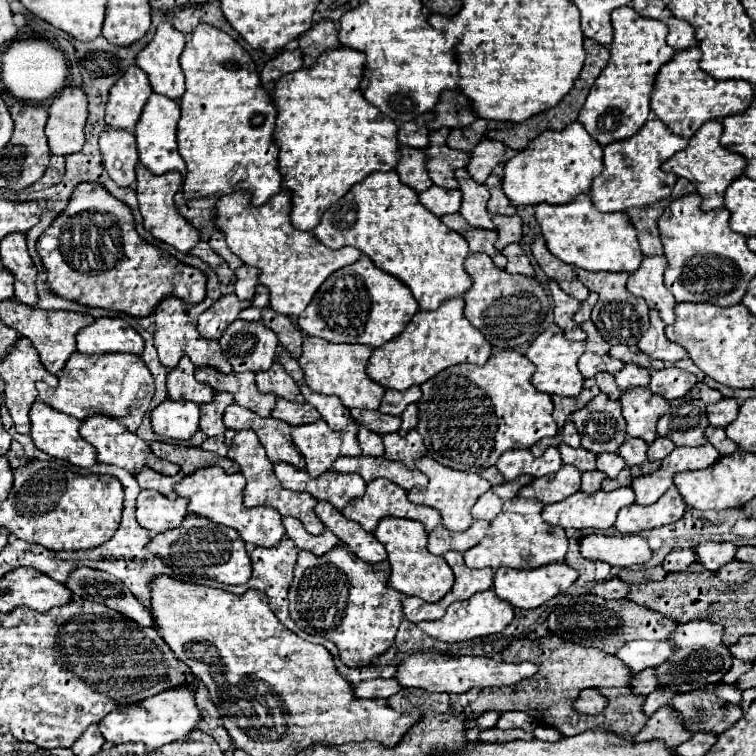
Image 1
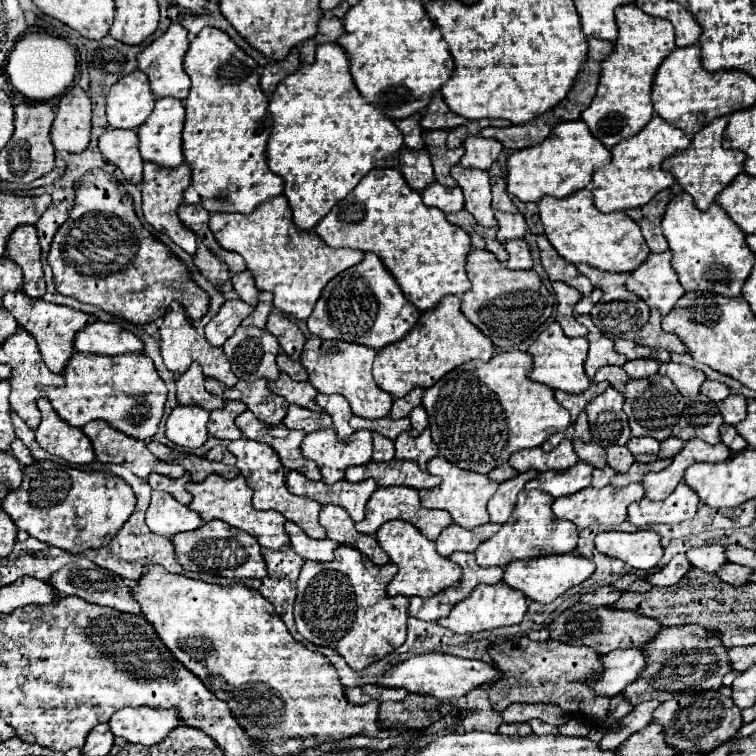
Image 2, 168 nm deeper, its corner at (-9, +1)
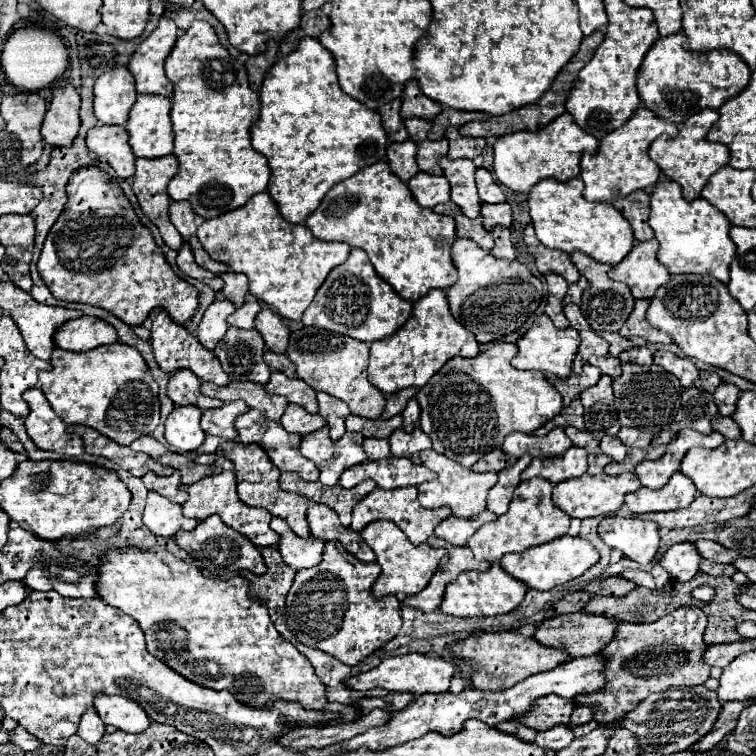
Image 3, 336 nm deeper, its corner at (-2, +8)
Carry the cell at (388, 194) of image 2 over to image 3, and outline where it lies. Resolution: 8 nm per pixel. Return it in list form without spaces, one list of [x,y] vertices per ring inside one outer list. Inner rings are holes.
[[[375,162],[351,178],[333,186],[321,200],[317,212],[313,212],[305,226],[313,232],[315,238],[327,242],[347,242],[349,246],[363,248],[369,254],[369,260],[377,274],[387,280],[395,292],[407,302],[417,302],[433,288],[449,288],[457,282],[457,268],[451,260],[451,246],[455,244],[455,220],[451,216],[435,214],[431,208],[421,208],[411,196],[405,182],[401,182],[393,172],[389,172],[387,162]]]

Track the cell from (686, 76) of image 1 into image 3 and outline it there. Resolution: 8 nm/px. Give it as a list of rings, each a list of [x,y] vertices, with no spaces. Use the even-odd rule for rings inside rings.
[[[681,32],[659,38],[657,44],[647,52],[637,76],[637,90],[645,108],[663,120],[675,122],[677,126],[703,108],[719,110],[719,106],[737,96],[751,78],[749,66],[737,54],[727,50],[695,54],[685,48],[685,40],[687,38]]]

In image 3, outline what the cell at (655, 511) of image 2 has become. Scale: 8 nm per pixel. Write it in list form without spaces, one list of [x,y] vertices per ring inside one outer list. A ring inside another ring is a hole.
[[[675,472],[661,490],[649,490],[641,486],[637,492],[627,494],[625,506],[633,514],[667,512],[667,510],[687,508],[695,498],[697,498],[695,484],[681,472]]]

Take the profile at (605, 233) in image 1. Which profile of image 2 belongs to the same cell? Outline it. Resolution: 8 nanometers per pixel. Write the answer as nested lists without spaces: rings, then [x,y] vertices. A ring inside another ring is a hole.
[[[584,189],[564,199],[546,195],[538,203],[538,211],[548,241],[560,253],[560,257],[574,265],[588,263],[602,271],[628,273],[650,255],[640,227],[626,213],[600,213],[594,207],[592,197],[584,195]]]

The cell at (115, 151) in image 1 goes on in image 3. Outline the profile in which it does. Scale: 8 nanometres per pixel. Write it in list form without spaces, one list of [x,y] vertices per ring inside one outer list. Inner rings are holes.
[[[95,126],[87,132],[87,148],[107,160],[119,178],[135,174],[135,154],[129,148],[129,132],[123,126]]]

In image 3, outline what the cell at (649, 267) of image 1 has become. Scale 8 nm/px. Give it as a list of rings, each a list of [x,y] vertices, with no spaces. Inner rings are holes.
[[[655,238],[649,242],[637,242],[629,256],[623,258],[619,266],[609,272],[609,276],[613,280],[625,282],[635,298],[651,300],[657,288],[671,278],[667,268],[657,260],[657,250],[659,242]]]

